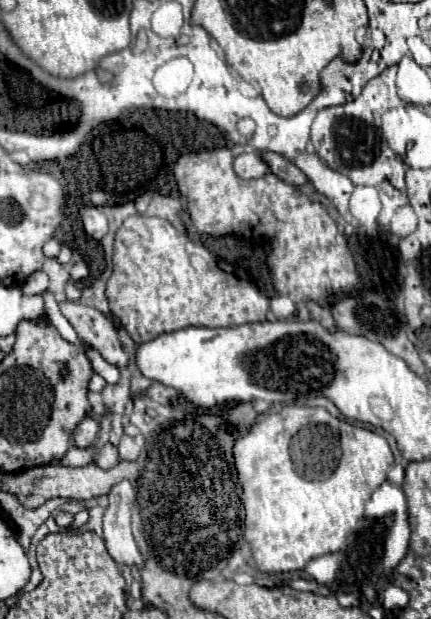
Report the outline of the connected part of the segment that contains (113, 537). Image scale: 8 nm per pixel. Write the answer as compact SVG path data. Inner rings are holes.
M120 482L112 486L108 494L110 502L104 514L104 540L110 556L118 564L132 564L140 568L144 558L138 552L138 546L132 536L132 528L130 528L134 498L136 498L136 492L130 482Z

